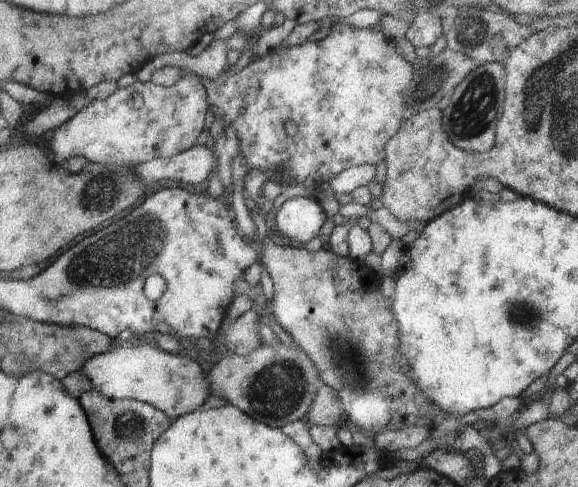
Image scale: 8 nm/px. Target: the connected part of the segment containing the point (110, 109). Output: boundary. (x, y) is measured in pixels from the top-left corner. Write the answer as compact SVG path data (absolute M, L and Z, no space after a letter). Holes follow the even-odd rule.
M192 72L181 76L171 87L155 85L152 81L137 81L127 88L116 89L105 100L92 101L86 108L75 111L74 116L53 131L43 144L51 160L62 162L82 155L101 165L132 167L158 157L171 159L192 149L200 128L204 127L205 114L209 109L203 82ZM190 120L192 124L188 128Z

